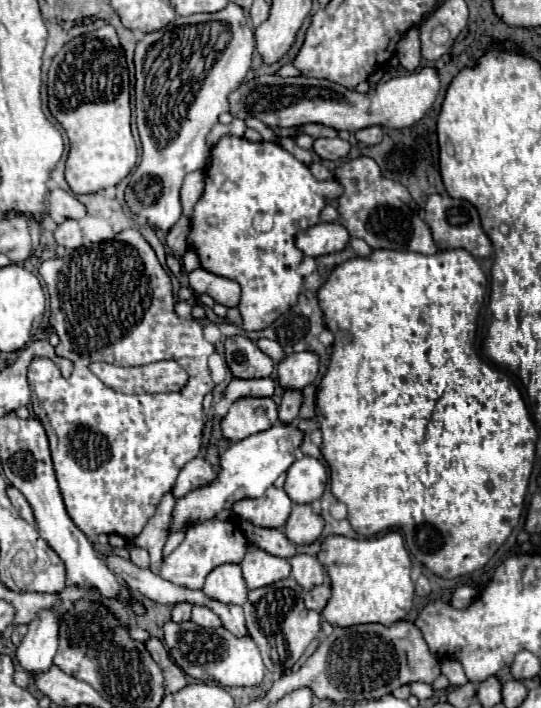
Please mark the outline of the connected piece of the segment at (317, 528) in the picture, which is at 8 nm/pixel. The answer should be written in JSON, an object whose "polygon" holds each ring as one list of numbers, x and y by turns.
{"polygon":[[294,504,284,534,294,544,312,544,324,530,324,518,310,504]]}

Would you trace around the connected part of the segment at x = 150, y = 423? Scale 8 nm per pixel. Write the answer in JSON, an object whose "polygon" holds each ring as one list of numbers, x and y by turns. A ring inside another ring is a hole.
{"polygon":[[134,228,122,230,112,240,104,240,104,242,90,244,90,246,80,246,68,258,52,258,52,260,42,262,40,276,44,278,44,282,48,286,48,292,50,292,50,308,52,308,50,324,54,326,56,334,60,336,60,344,56,346,56,354,64,356,64,358,70,358,74,362,74,370,72,370,70,378,64,378,62,372,58,370,58,366,52,360,46,360,46,358,36,358,36,360,32,360,32,368,28,366,28,384,30,384,30,390,36,394,40,406,46,410,50,426,52,426,52,432,50,432,48,440,50,440,50,452,52,452,54,472,56,472,56,478,58,478,58,488,60,488,66,512,70,514,70,520,90,540,94,540,100,534,118,534,124,540,132,540,132,538,136,538,142,532,142,528,146,526,146,522,152,518,152,514,156,512,156,506,160,504,162,496,172,490,172,486,176,482,176,476,184,468,184,464,200,454,200,448,202,448,202,428,204,428,202,400,216,386,212,382,212,376,210,376,210,370,208,370,208,364,206,364,208,356,214,352,214,346,204,340,202,326,200,326,198,320,194,320,194,318,180,318,174,312,174,294,172,294,170,276,164,270,164,266,158,262,156,252,152,250,152,246],[94,360,108,362,108,364,114,364,114,366,126,366,126,368,130,368,130,366,144,366,144,364,152,364,152,362,158,362,158,360,176,360,188,372,190,380,188,380,188,384,180,392,174,392,174,394,122,394,122,392,116,392,110,386,106,386,98,376,94,376,88,370,88,364,94,362]]}

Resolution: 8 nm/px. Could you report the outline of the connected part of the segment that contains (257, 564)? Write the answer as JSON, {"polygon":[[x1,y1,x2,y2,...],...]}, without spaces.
{"polygon":[[252,548,246,554,246,558,240,562,240,566,242,566,242,574,250,590,268,586,272,582,278,582,290,576,288,558,268,554,262,548]]}

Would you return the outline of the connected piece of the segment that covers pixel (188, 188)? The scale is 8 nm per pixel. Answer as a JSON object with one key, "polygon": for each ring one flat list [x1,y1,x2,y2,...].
{"polygon":[[196,170,196,172,190,172,186,178,184,178,184,184,182,184,182,214,186,218,190,218,190,214,194,212,194,206,198,202,198,198,202,198,202,190,204,190,204,172,202,170]]}

